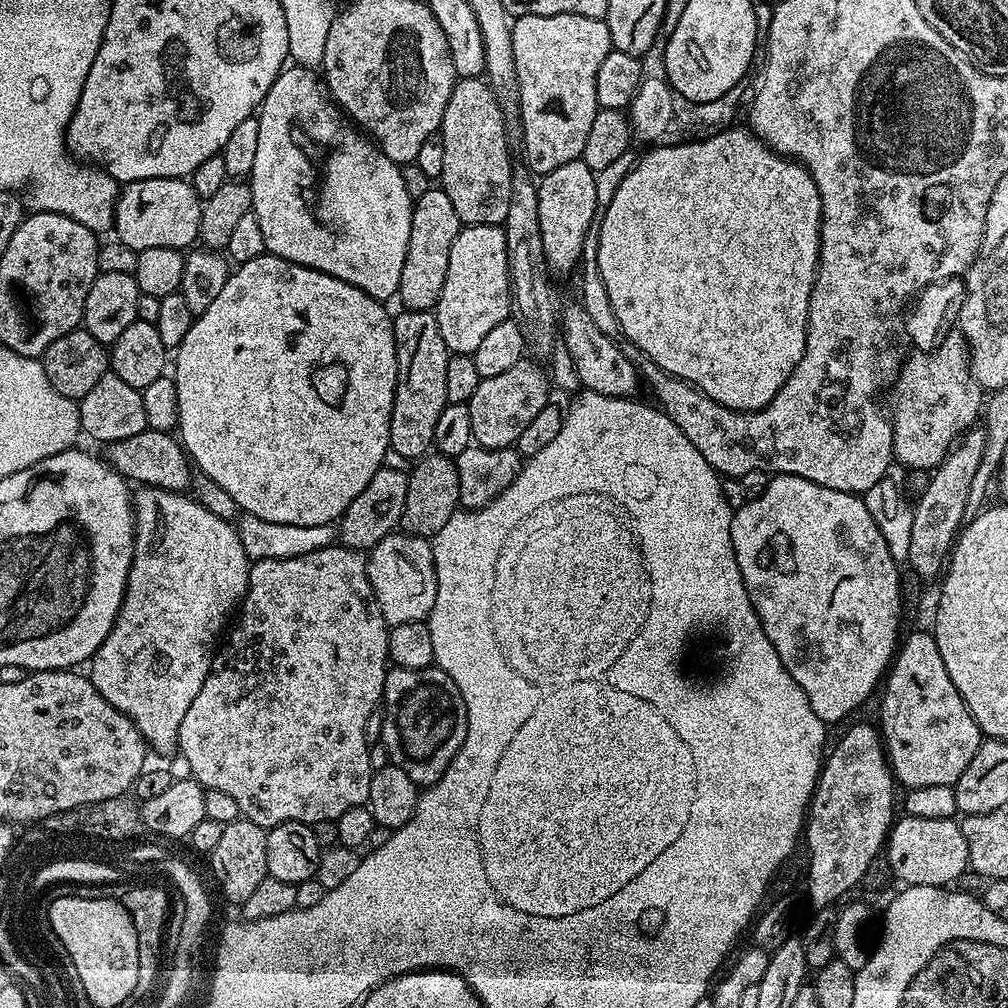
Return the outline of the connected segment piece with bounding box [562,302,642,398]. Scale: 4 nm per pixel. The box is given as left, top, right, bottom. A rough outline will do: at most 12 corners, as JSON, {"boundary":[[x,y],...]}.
{"boundary":[[579,302],[562,342],[581,389],[632,398],[640,372]]}

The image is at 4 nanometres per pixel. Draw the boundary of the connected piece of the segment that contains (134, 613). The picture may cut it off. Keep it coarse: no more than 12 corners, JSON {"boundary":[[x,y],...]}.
{"boundary":[[134,496],[124,601],[90,679],[175,757],[248,593],[237,529]]}

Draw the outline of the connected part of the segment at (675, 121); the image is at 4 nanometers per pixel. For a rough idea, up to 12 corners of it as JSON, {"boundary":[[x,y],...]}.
{"boundary":[[666,42],[642,60],[628,107],[633,139],[672,148],[738,114],[739,89],[694,103],[663,75]]}

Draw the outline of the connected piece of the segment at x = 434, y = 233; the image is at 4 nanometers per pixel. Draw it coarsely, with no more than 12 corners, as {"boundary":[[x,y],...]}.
{"boundary":[[443,188],[415,197],[398,300],[435,309],[462,225]]}

